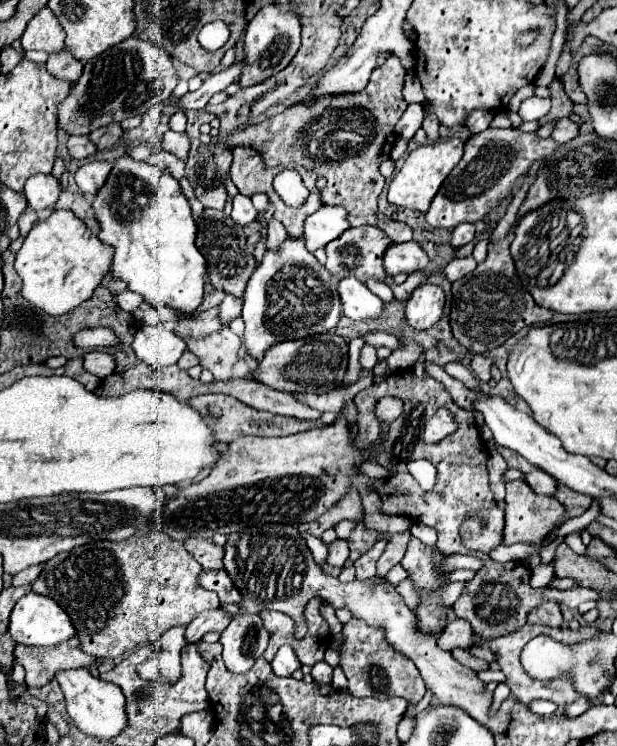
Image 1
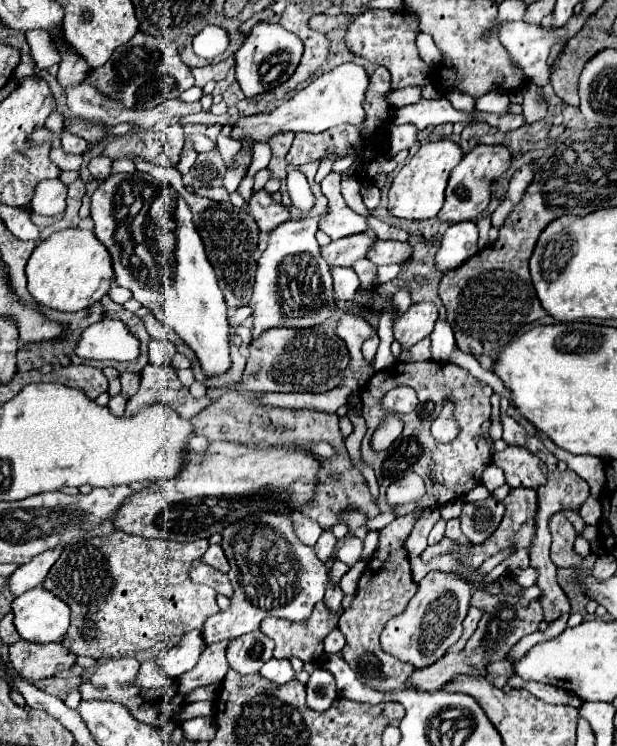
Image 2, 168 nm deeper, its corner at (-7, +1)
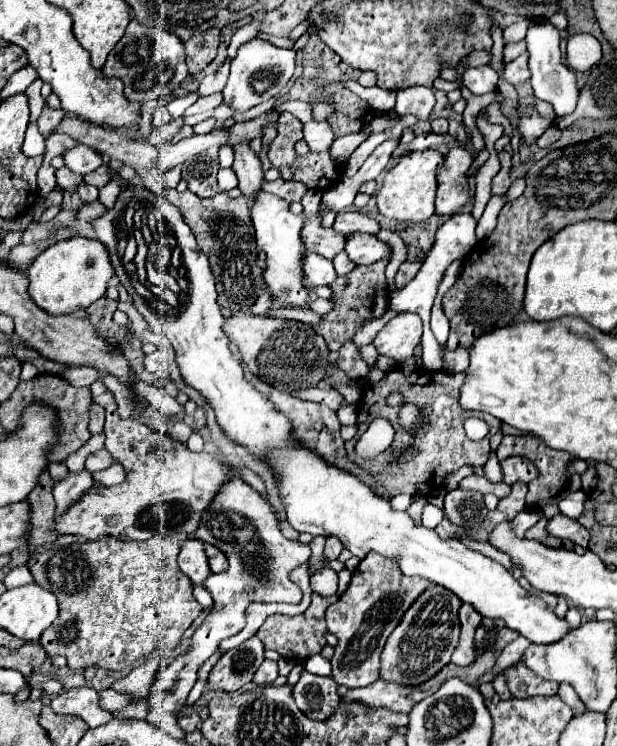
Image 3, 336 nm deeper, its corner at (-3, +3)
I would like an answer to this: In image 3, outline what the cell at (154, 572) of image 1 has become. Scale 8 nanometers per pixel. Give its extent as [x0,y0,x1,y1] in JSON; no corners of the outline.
[31,533,203,671]

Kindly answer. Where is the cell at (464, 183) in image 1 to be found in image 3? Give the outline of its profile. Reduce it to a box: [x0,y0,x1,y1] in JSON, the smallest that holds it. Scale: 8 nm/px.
[435,147,473,215]

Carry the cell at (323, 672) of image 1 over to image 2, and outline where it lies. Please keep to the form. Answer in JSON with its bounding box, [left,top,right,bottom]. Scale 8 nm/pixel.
[305,669,337,711]

